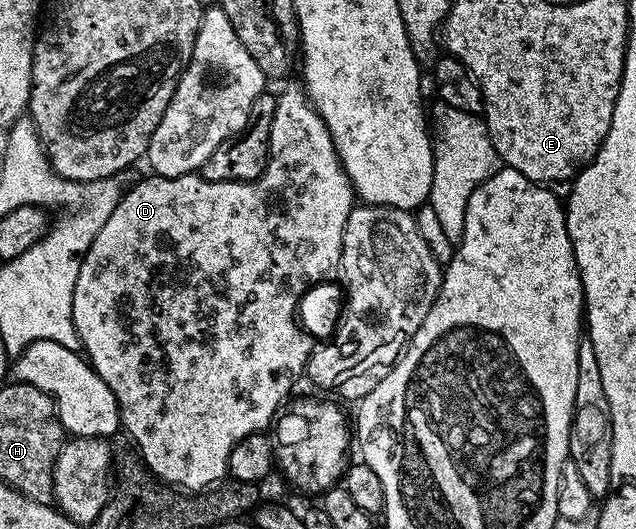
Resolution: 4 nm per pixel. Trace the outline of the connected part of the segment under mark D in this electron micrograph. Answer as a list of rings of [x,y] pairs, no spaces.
[[[299,86],[288,87],[284,92],[279,92],[276,95],[274,121],[270,121],[268,164],[258,179],[251,179],[248,183],[215,183],[204,178],[203,174],[200,173],[183,175],[182,177],[162,177],[155,173],[149,174],[149,176],[149,179],[144,179],[141,183],[136,183],[133,187],[129,186],[125,190],[118,201],[118,205],[114,209],[114,213],[110,213],[110,218],[106,220],[106,225],[102,225],[102,230],[99,231],[98,237],[94,237],[90,249],[86,249],[84,260],[82,261],[82,269],[78,269],[78,281],[74,281],[74,313],[72,314],[74,317],[74,329],[80,338],[80,346],[83,354],[86,356],[88,362],[92,364],[92,368],[98,373],[98,377],[102,377],[102,381],[110,387],[110,393],[116,398],[116,404],[120,410],[120,425],[123,434],[126,433],[132,438],[133,444],[131,443],[131,446],[134,448],[140,462],[144,464],[151,475],[156,476],[159,482],[173,489],[179,489],[184,493],[199,493],[211,488],[213,485],[219,484],[228,475],[230,449],[234,449],[234,445],[238,445],[238,441],[242,441],[242,437],[250,437],[251,435],[267,432],[273,426],[278,412],[283,408],[289,396],[293,394],[291,391],[292,386],[296,383],[296,378],[299,375],[303,376],[305,374],[308,358],[310,358],[314,350],[314,339],[298,322],[297,311],[299,309],[300,298],[311,287],[325,282],[327,275],[324,274],[327,271],[333,271],[333,273],[339,272],[340,258],[342,257],[342,233],[346,229],[346,217],[350,217],[354,206],[354,192],[352,190],[352,183],[348,179],[344,167],[340,164],[336,146],[330,137],[330,129],[326,129],[322,117],[312,107],[312,102],[308,100],[307,95],[304,94]]]

